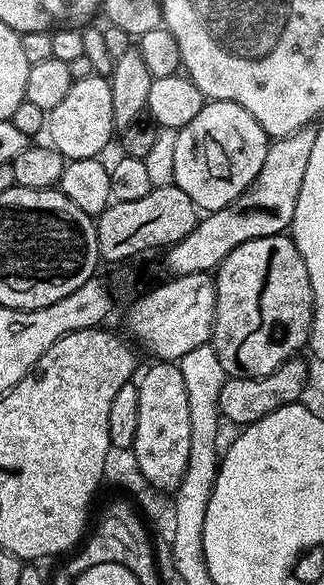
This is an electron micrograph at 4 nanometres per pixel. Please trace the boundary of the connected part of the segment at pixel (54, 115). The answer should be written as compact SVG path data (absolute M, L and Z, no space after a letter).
M99 74L88 76L88 80L75 78L72 88L68 88L68 96L56 104L56 108L48 111L45 129L50 130L49 145L58 150L66 159L97 158L102 149L116 134L112 120L112 88L109 77Z

